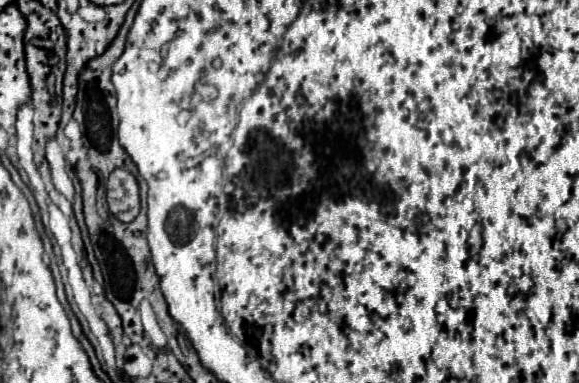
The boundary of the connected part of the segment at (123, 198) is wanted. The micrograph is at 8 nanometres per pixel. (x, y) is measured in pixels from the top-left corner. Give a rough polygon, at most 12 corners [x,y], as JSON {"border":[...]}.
{"border":[[125,168],[107,180],[107,204],[121,222],[139,214],[139,186]]}

